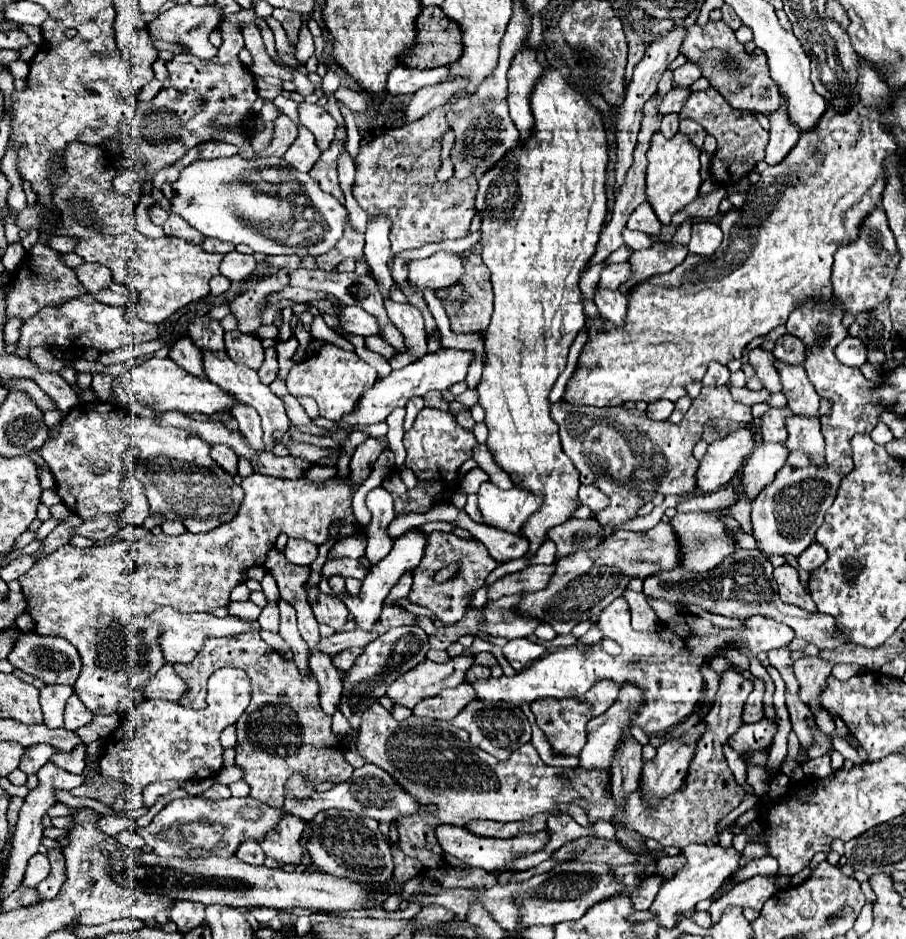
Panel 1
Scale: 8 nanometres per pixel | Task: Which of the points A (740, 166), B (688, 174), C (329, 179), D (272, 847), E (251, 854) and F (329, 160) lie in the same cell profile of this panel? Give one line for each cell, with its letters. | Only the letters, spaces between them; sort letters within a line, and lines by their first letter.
A
B
C F
D
E

